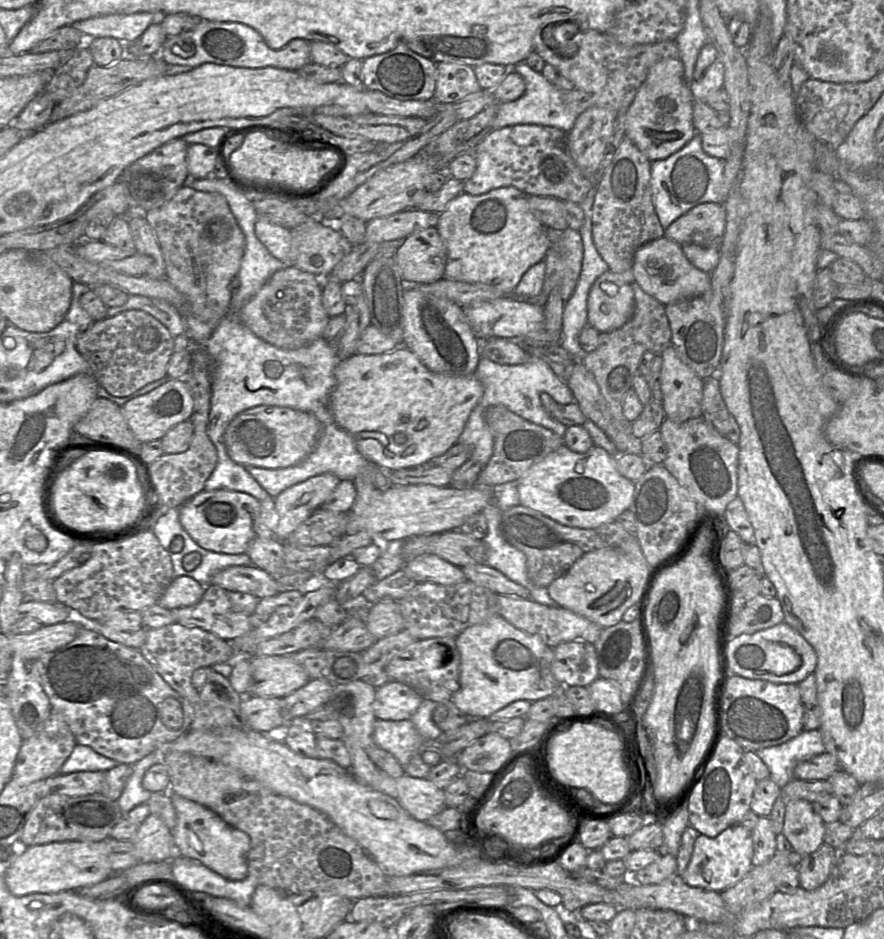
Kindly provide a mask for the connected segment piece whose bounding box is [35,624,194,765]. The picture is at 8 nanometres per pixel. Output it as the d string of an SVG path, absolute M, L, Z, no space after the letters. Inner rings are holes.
M93 624L82 625L73 641L42 655L35 663L39 682L49 698L52 712L64 717L76 742L91 747L119 764L133 765L176 740L190 729L194 719L194 710L188 700L170 687L139 649L107 639ZM169 697L178 700L183 708L184 719L179 729L169 729L161 720L161 703Z

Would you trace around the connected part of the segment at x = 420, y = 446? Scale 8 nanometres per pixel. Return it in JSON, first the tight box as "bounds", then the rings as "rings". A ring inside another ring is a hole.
{"bounds":[330,344,483,471],"rings":[[[404,344],[392,351],[381,354],[355,353],[347,359],[340,360],[335,368],[335,387],[330,396],[330,406],[337,424],[352,435],[358,452],[385,471],[397,471],[422,465],[433,458],[445,453],[451,446],[458,442],[470,413],[483,395],[483,386],[474,374],[466,376],[453,376],[430,371],[420,359]]]}

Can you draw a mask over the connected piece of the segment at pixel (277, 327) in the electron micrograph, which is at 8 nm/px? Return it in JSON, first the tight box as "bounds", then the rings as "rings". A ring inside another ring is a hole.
{"bounds":[238,265,330,350],"rings":[[[293,265],[275,272],[240,309],[238,316],[259,338],[276,347],[290,350],[322,337],[330,319],[322,304],[322,280]]]}

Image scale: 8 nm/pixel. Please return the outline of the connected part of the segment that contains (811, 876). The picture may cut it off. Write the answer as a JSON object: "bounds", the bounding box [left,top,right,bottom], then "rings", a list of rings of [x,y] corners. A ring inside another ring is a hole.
{"bounds":[798,843,839,891],"rings":[[[823,843],[816,851],[804,855],[798,864],[799,885],[811,891],[820,887],[829,877],[839,851]]]}

